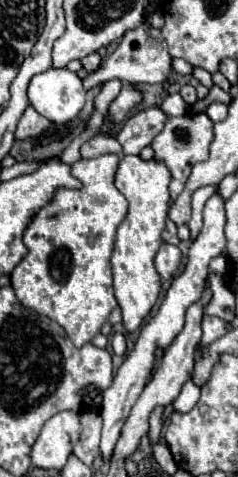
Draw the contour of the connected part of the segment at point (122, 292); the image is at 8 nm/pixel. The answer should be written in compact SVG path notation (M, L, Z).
M123 156L115 174L115 186L129 202L129 214L121 222L113 250L113 288L115 298L123 310L123 326L127 332L141 328L141 322L155 306L161 292L161 278L155 270L153 258L161 248L161 232L165 228L169 210L169 180L171 174L163 162L141 160L139 156Z

